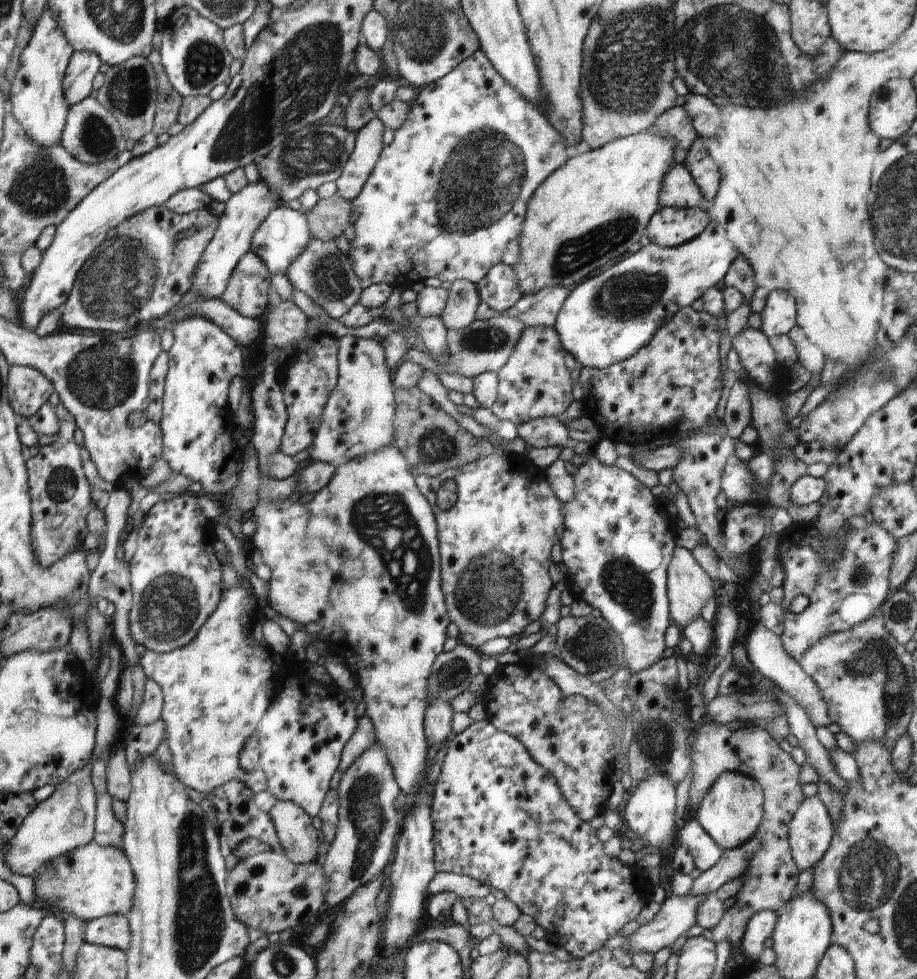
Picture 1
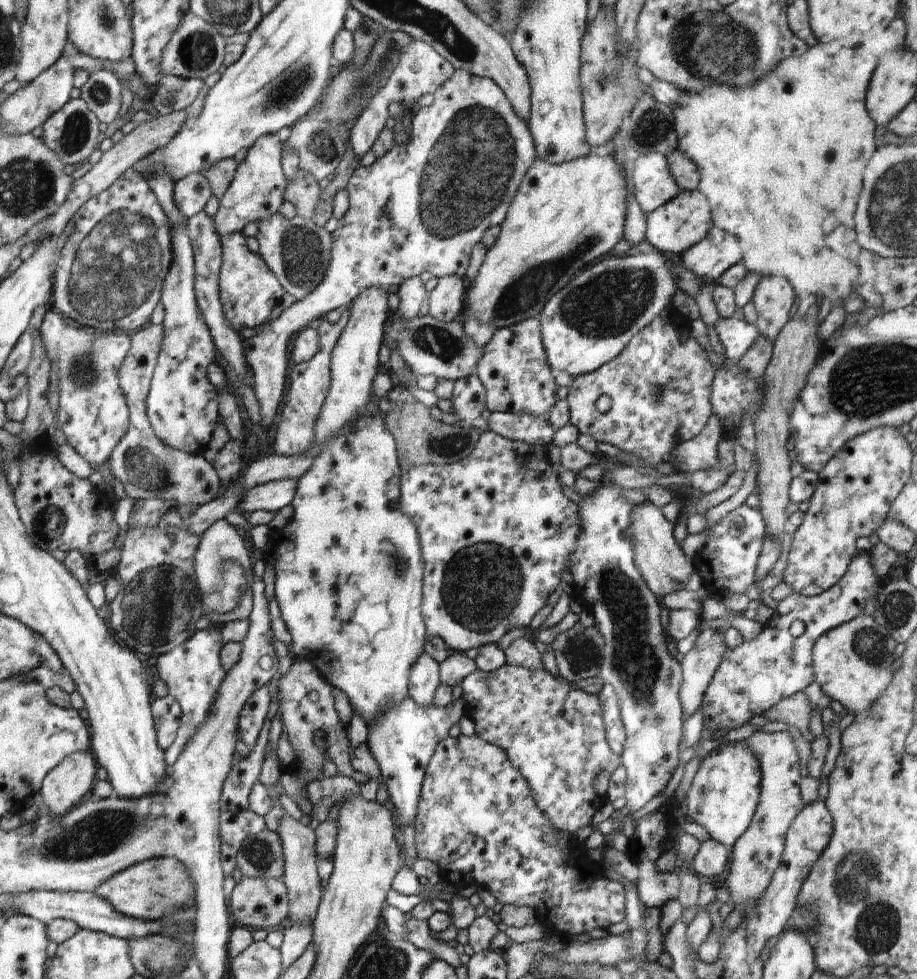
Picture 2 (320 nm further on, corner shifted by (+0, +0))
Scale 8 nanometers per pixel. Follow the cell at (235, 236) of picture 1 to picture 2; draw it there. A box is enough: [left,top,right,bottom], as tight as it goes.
[213,135,287,236]

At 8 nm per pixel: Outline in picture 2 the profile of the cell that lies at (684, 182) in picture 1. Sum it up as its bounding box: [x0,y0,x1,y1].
[630,153,681,215]

